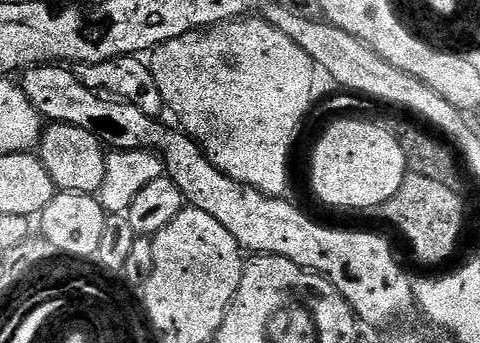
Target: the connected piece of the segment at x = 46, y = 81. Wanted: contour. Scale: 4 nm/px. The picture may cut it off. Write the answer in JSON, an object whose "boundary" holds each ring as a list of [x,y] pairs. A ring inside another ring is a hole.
{"boundary":[[[43,64],[33,68],[27,68],[21,73],[20,86],[26,92],[26,97],[36,106],[38,113],[47,121],[56,124],[71,124],[80,126],[92,134],[96,134],[102,143],[114,150],[131,152],[137,148],[145,148],[151,152],[157,152],[166,166],[166,175],[180,186],[183,201],[189,207],[204,210],[204,214],[212,214],[232,238],[236,238],[239,248],[250,254],[259,256],[279,256],[288,258],[301,268],[308,268],[311,272],[317,272],[325,276],[336,286],[336,290],[344,297],[354,310],[363,325],[386,324],[397,316],[406,316],[416,308],[416,284],[408,273],[402,269],[400,261],[394,257],[394,248],[382,236],[374,232],[345,232],[342,228],[329,228],[326,224],[317,224],[306,212],[301,212],[294,204],[289,204],[289,199],[280,196],[266,196],[260,190],[250,188],[234,180],[228,174],[224,174],[208,159],[205,152],[199,148],[195,140],[191,140],[185,132],[177,127],[169,128],[161,124],[161,119],[144,114],[134,104],[127,104],[125,100],[111,98],[106,94],[93,92],[88,86],[78,81],[77,75],[69,67]]]}

